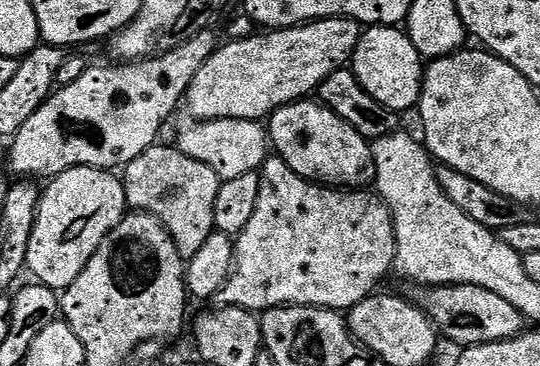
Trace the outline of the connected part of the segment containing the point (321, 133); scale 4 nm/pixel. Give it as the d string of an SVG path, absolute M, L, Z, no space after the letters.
M317 99L295 100L274 111L268 118L268 140L290 169L313 183L339 190L362 190L374 184L371 141Z

